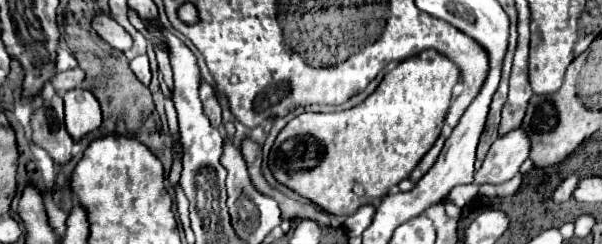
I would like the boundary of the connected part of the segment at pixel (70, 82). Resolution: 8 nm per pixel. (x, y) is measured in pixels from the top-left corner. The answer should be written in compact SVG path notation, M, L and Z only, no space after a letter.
M77 67L77 69L71 69L71 71L65 71L65 73L57 73L55 77L53 77L53 81L51 81L51 85L55 87L55 91L59 93L59 95L63 95L63 93L67 93L69 89L75 89L75 87L81 87L81 83L83 83L83 79L85 79L85 73Z

